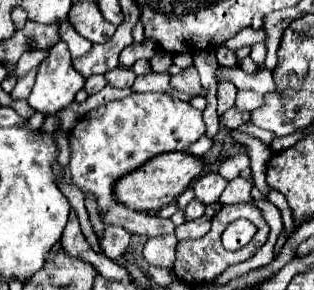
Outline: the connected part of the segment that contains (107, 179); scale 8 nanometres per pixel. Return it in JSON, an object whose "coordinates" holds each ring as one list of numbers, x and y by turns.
{"coordinates":[[130,94,122,100,112,100,84,114,84,118,68,132,70,142,70,180,96,198,98,214,106,214,108,208,118,204,114,196,114,184,138,170,150,158,172,152,188,150,200,136,204,136,202,112,194,110,188,102,172,98,170,94]]}

